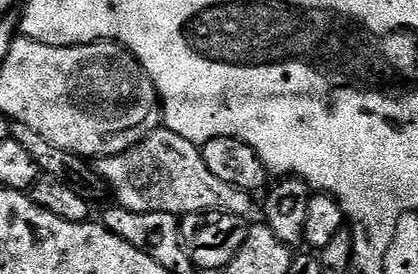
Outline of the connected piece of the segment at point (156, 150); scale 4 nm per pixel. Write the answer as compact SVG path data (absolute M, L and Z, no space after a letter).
M158 130L132 142L121 154L98 160L98 175L110 194L115 194L118 206L133 213L169 213L176 217L202 211L250 216L252 192L237 189L237 185L228 185L221 177L209 173L209 165L205 165L203 152L196 144L172 131Z

